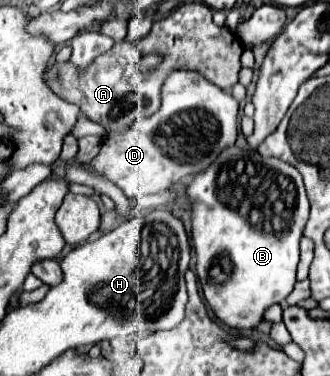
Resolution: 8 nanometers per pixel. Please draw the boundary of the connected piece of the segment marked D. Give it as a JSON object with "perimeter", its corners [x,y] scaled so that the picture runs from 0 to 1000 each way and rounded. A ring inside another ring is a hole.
{"perimeter":[[[524,189],[488,242],[488,290],[452,316],[415,316],[391,343],[318,364],[276,444],[342,481],[391,529],[488,513],[567,465],[633,444],[718,370],[724,274],[694,242],[658,237],[585,189]]]}

